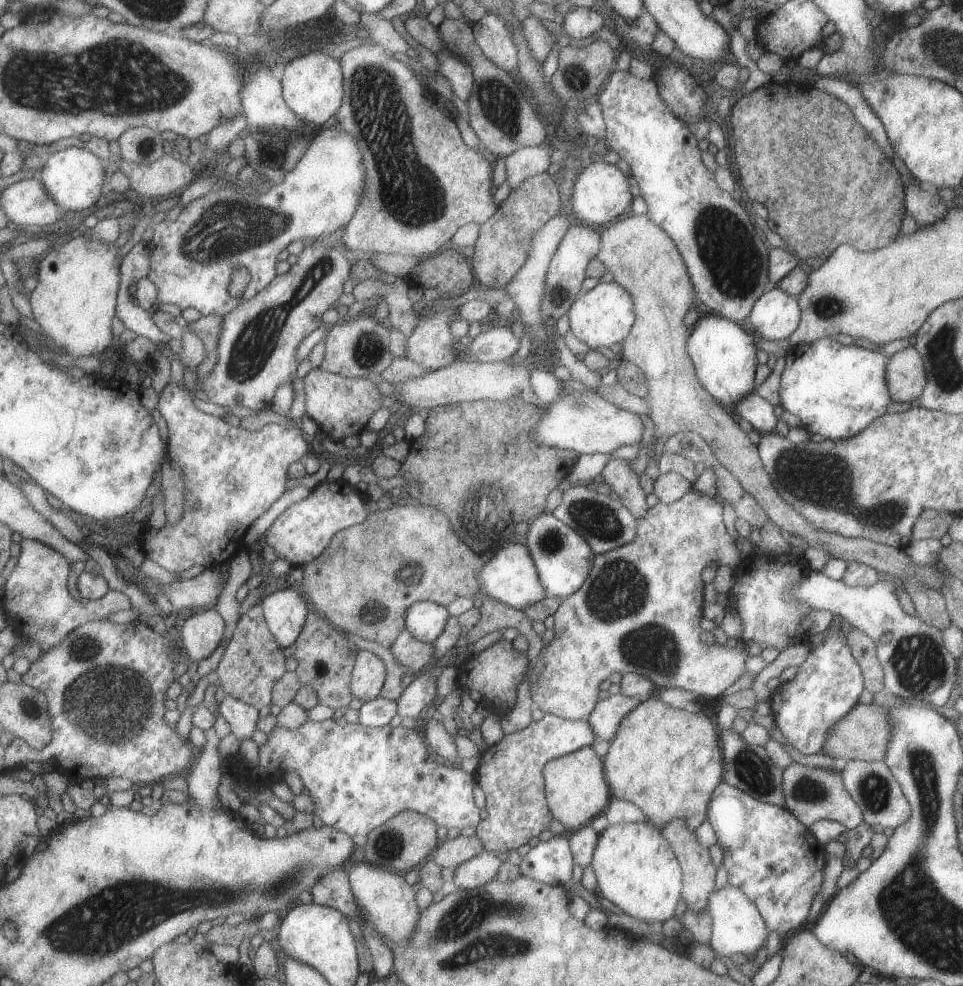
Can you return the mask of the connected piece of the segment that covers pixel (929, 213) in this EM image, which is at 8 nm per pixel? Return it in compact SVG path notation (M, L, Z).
M904 181L904 206L919 228L931 226L933 222L943 220L947 214L945 204L933 189L913 182L905 184Z

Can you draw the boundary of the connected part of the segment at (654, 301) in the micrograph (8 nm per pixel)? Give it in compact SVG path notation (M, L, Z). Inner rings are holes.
M645 213L615 221L609 228L600 231L599 252L596 258L605 266L605 270L612 274L613 282L627 290L633 302L634 322L629 334L622 341L619 356L635 365L643 374L648 391L641 400L649 410L647 417L653 422L650 445L640 449L635 460L627 460L627 466L631 466L637 478L644 473L647 463L656 454L654 446L659 437L685 431L697 433L709 446L719 464L759 504L780 532L797 536L808 546L821 546L829 552L832 559L843 560L846 564L861 562L878 573L893 576L900 583L919 580L921 584L940 592L945 576L941 576L943 572L939 572L937 566L915 564L902 549L866 539L843 538L839 534L819 530L811 526L811 522L801 518L789 504L783 502L783 498L773 488L771 478L761 466L756 446L746 437L737 422L729 417L729 412L719 406L697 380L687 353L690 327L683 323L685 313L693 308L694 290L675 244L659 226L648 220Z

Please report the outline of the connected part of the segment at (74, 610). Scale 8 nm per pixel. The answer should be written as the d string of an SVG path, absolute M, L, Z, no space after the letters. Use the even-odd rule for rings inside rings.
M23 539L22 553L18 558L19 562L15 571L9 576L7 582L7 590L5 592L5 600L3 607L7 614L7 624L19 630L26 642L38 643L41 652L49 652L53 650L57 644L61 644L67 634L71 634L73 630L77 630L87 624L87 622L104 620L109 618L113 612L122 612L132 608L131 598L125 592L110 590L109 594L97 600L85 600L79 597L79 600L73 598L73 594L69 592L69 572L71 572L70 562L63 554L59 554L59 550L55 550L53 546L43 542Z

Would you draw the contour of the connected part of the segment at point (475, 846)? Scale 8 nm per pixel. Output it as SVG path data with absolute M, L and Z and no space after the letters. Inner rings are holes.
M455 834L438 846L433 854L433 860L441 868L449 868L455 872L461 864L479 856L483 850L486 848L478 835L467 837Z

